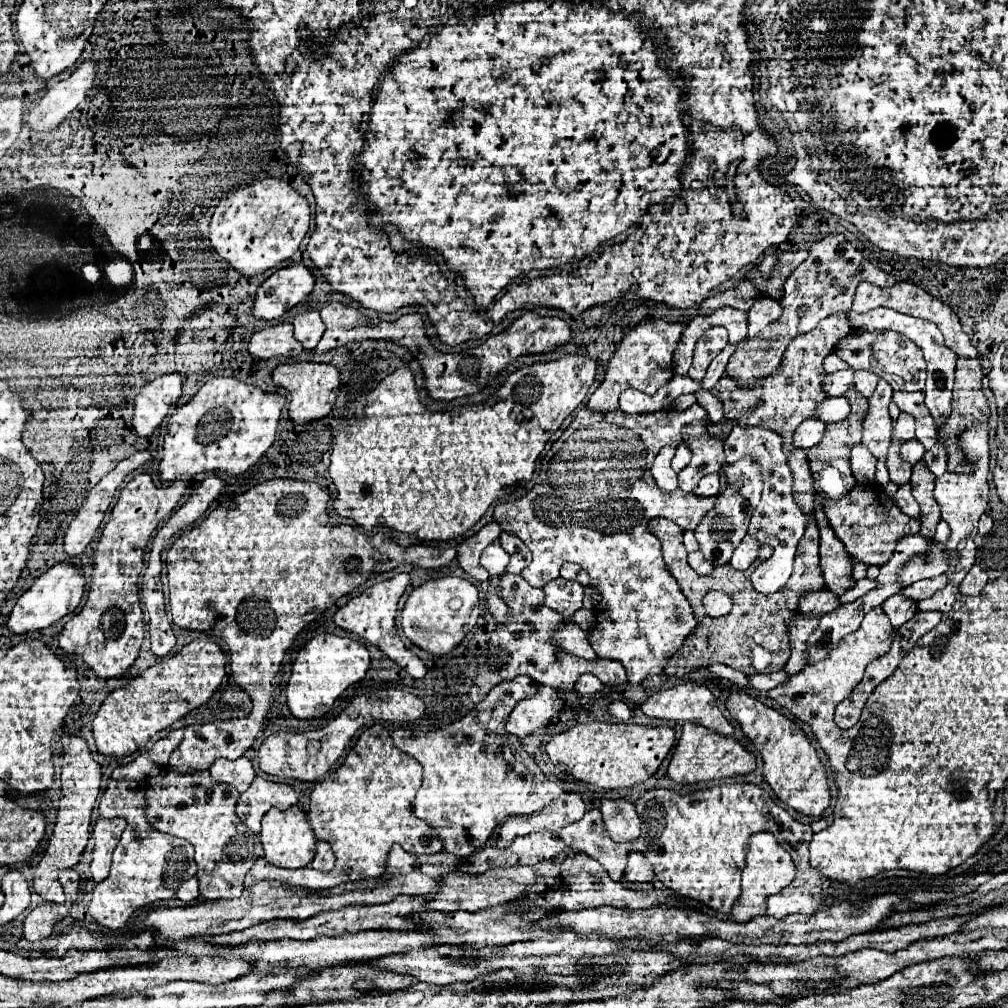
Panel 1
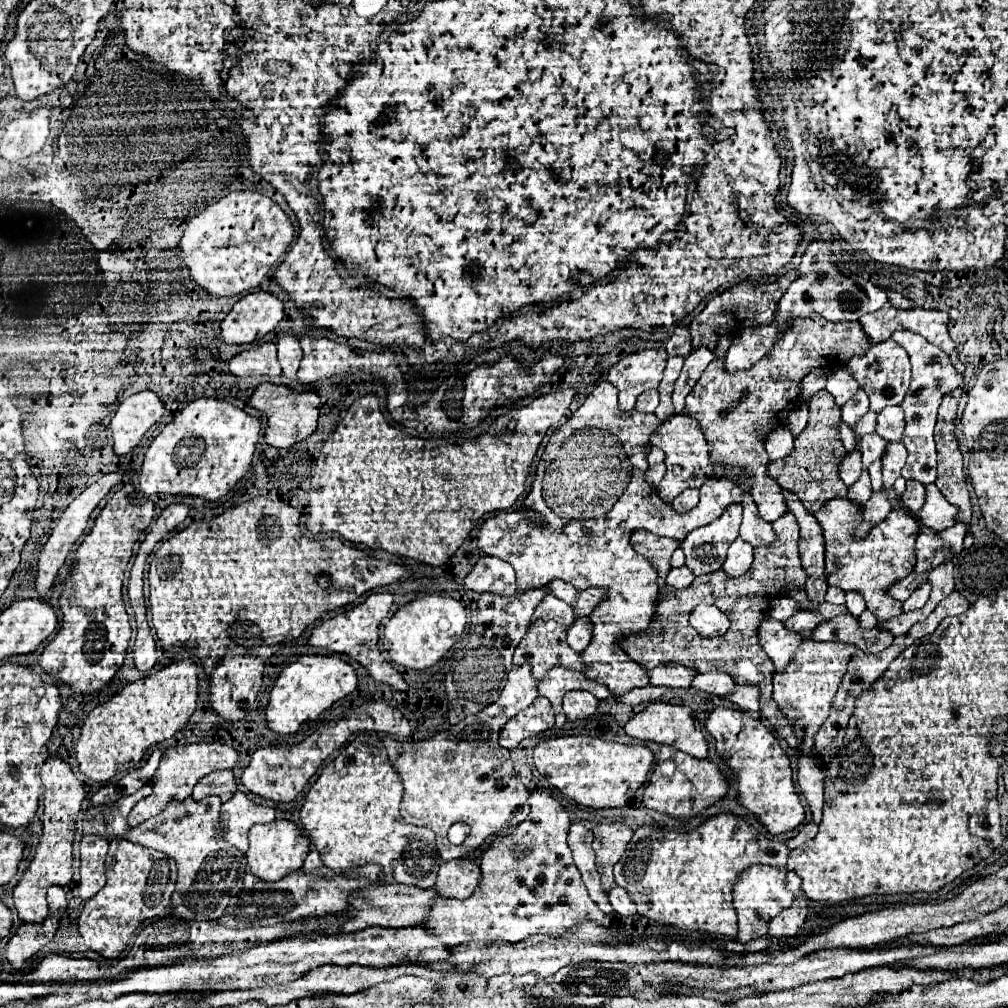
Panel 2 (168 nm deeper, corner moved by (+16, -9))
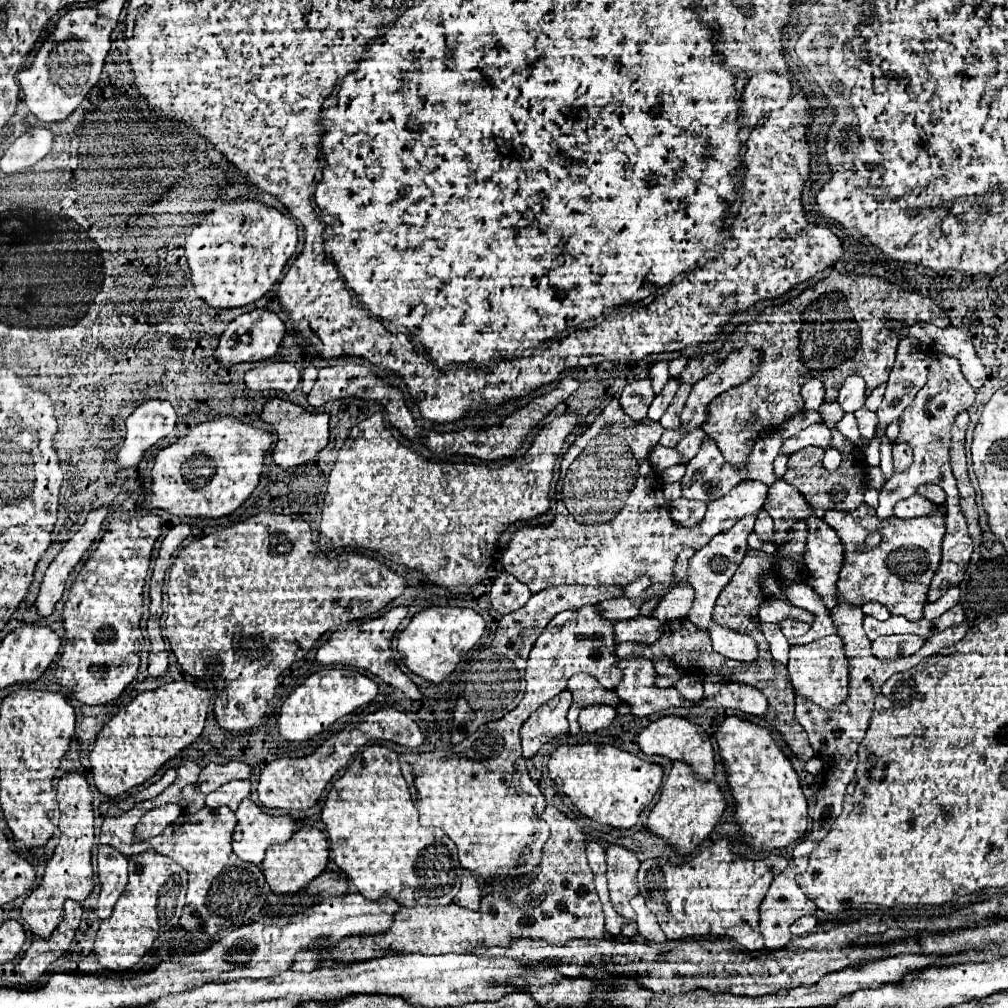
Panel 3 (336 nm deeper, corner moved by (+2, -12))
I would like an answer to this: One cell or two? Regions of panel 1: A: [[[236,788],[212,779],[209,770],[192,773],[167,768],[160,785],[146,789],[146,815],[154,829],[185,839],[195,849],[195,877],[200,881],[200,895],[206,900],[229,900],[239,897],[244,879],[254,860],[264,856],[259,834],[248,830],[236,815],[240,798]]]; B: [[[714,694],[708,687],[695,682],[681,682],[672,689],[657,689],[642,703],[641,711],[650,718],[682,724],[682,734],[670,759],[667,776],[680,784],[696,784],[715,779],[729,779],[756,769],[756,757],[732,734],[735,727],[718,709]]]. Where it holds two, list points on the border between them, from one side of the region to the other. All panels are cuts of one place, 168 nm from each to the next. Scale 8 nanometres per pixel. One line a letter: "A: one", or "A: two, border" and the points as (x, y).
A: one
B: two, border (682, 724), (685, 721), (696, 722), (721, 734), (731, 736)

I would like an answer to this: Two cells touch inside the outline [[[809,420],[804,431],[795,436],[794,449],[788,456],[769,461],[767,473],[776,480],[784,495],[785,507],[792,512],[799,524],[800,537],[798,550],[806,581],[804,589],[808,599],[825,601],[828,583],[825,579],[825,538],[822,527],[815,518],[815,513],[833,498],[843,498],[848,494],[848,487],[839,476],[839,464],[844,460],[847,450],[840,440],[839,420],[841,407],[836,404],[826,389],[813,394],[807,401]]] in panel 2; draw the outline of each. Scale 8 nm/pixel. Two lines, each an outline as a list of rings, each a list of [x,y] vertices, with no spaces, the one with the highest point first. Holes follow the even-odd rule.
[[[826,389],[813,394],[807,401],[809,420],[804,431],[795,436],[794,449],[788,456],[769,461],[767,473],[776,480],[781,489],[798,496],[808,513],[815,515],[824,504],[833,498],[843,498],[848,494],[848,487],[839,476],[839,464],[844,460],[847,450],[840,440],[839,420],[841,407],[836,404]]]
[[[781,489],[781,495],[784,495],[785,507],[792,512],[799,524],[798,550],[802,568],[806,573],[803,588],[806,589],[808,599],[816,603],[823,602],[829,586],[825,579],[825,538],[822,527],[815,515],[804,508],[796,494]]]

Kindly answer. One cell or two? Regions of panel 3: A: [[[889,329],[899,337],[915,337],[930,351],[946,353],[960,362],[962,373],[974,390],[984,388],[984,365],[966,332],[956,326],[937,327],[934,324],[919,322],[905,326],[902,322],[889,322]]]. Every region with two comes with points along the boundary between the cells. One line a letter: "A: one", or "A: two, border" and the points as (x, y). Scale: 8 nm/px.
A: one

